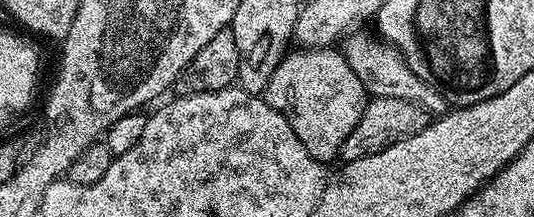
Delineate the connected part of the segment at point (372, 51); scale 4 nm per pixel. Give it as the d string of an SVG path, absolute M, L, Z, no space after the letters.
M351 34L342 41L341 51L343 56L349 62L349 66L353 66L353 70L361 78L364 88L368 93L375 96L384 96L385 98L403 98L405 102L413 102L417 106L421 106L428 114L442 114L448 111L449 105L447 99L440 94L433 86L429 86L421 78L417 78L413 74L413 70L409 70L409 66L404 62L402 54L398 48L388 46L382 39L371 36L355 36L359 34Z

